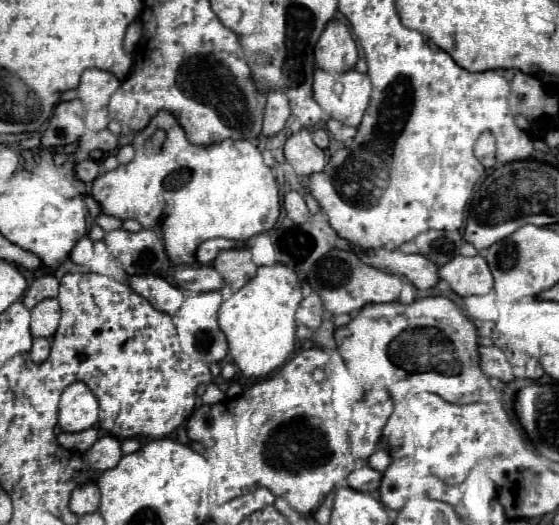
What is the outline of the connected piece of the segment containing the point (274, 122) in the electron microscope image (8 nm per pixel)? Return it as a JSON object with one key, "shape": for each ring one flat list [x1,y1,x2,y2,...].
{"shape":[[271,90,267,94,267,110,265,110,265,120,263,120,263,134,265,136,277,134,285,126,289,114,291,114,291,110,289,110,287,94,279,92,279,90]]}

